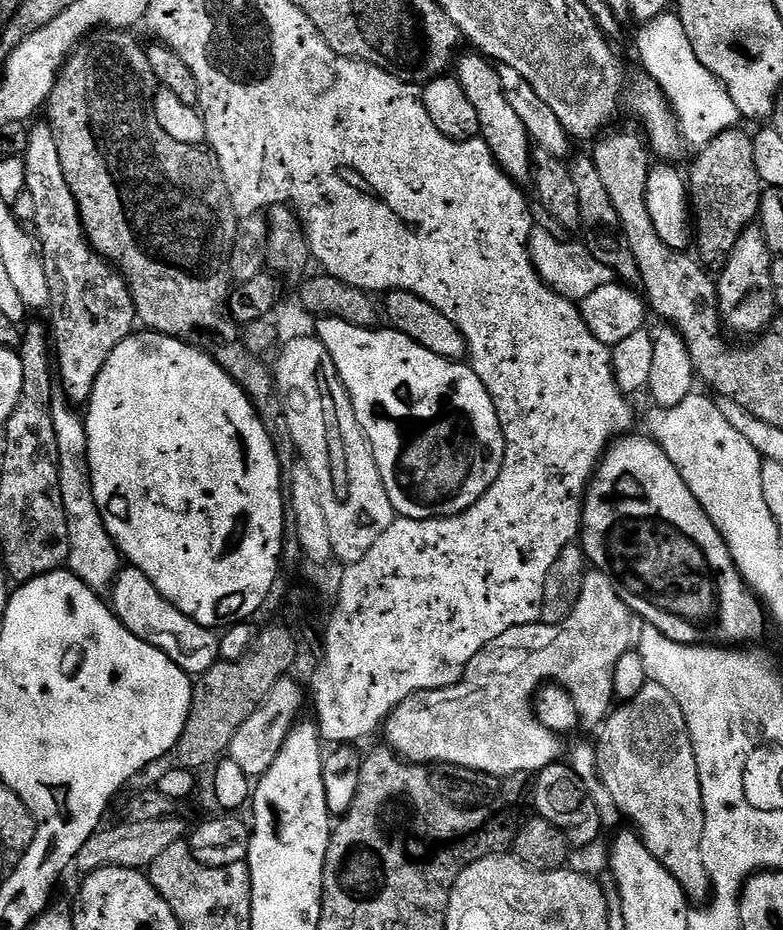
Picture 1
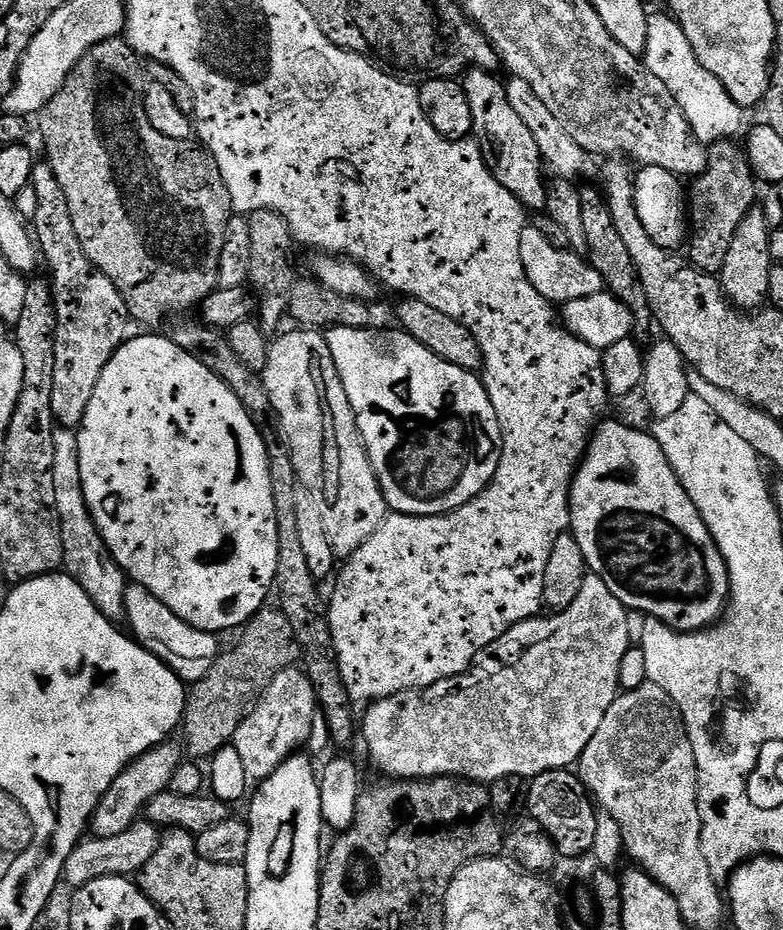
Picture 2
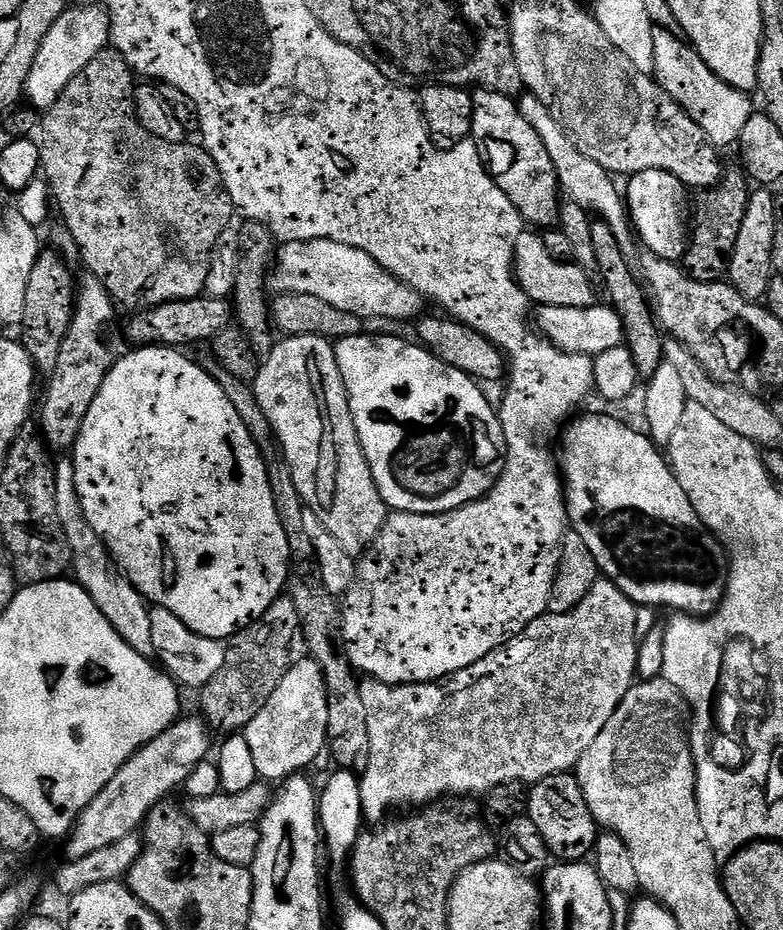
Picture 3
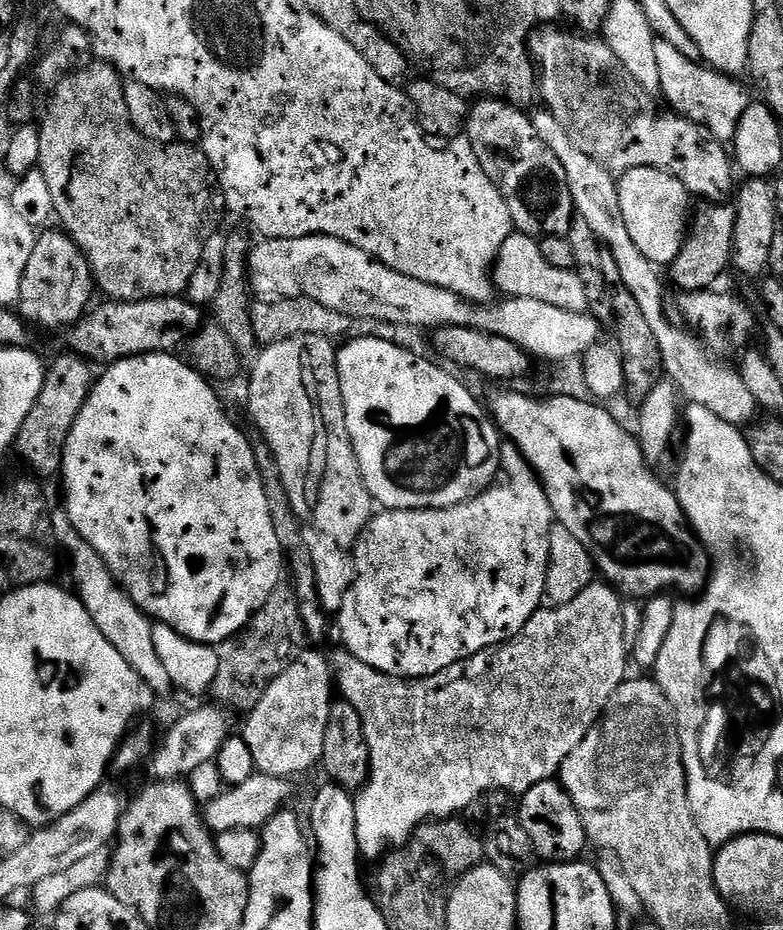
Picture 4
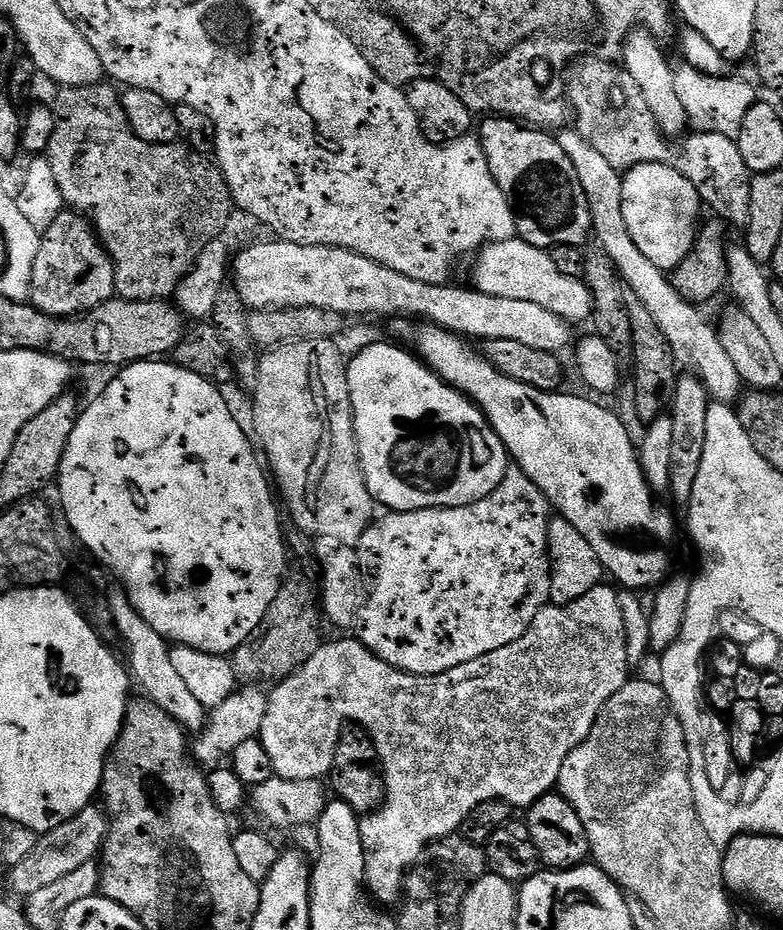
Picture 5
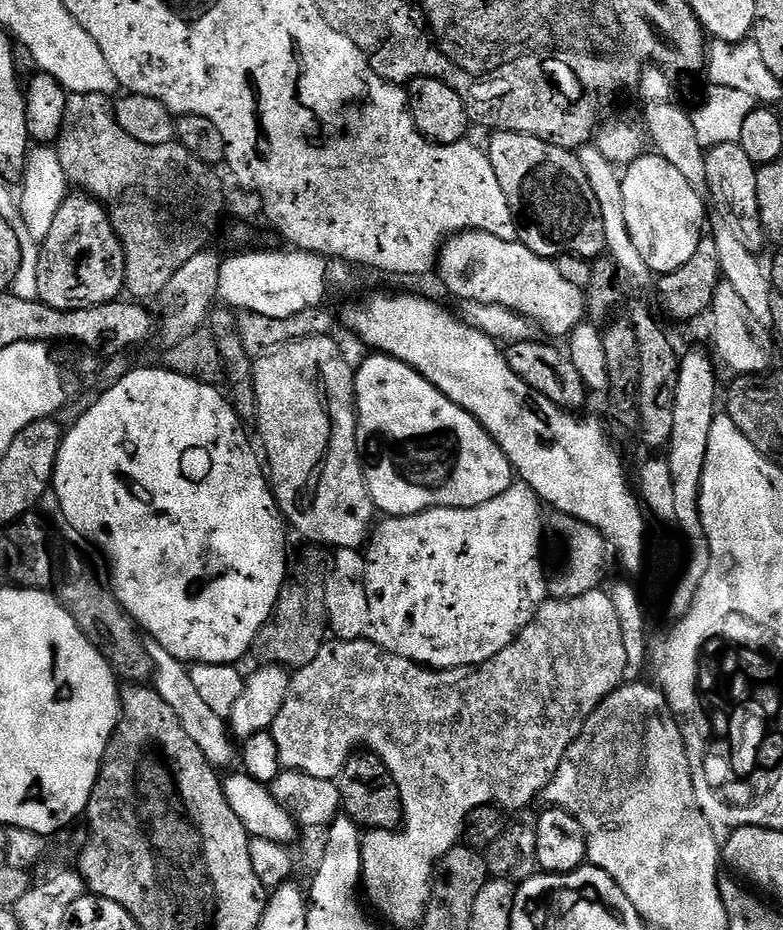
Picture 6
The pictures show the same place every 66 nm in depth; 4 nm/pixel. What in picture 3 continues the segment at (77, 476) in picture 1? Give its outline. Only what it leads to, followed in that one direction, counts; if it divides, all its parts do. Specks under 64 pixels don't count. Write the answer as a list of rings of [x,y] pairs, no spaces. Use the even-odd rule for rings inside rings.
[[[57,459],[56,485],[54,486],[54,502],[58,502],[58,518],[62,522],[62,530],[66,534],[66,542],[70,542],[72,551],[71,575],[76,583],[90,594],[94,606],[104,615],[106,622],[114,626],[117,635],[131,648],[147,653],[152,646],[152,627],[150,626],[150,608],[140,591],[128,581],[122,569],[108,553],[108,547],[102,538],[86,522],[86,514],[82,510],[82,502],[78,498],[78,486],[74,480],[74,466],[71,459]]]

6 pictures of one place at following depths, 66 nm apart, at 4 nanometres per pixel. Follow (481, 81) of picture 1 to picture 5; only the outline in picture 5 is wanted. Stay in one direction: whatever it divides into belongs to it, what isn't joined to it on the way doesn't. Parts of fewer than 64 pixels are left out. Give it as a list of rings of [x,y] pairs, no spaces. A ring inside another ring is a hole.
[[[489,115],[478,124],[478,139],[486,154],[486,162],[490,166],[490,174],[494,174],[494,182],[506,194],[508,205],[516,216],[516,236],[525,240],[530,246],[551,250],[559,244],[580,248],[593,235],[590,202],[582,190],[582,182],[578,182],[578,170],[574,170],[574,162],[566,158],[566,150],[562,150],[559,139],[555,135],[547,136],[539,127],[525,126],[523,123],[509,120],[506,116]]]

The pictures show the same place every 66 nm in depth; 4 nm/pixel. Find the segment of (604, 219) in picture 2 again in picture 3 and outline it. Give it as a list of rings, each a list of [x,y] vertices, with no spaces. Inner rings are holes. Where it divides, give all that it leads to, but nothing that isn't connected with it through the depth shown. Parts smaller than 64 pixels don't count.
[[[599,218],[592,220],[590,236],[594,238],[598,276],[604,279],[604,284],[608,287],[609,298],[607,297],[607,299],[614,305],[617,314],[620,315],[624,323],[624,344],[630,350],[630,354],[634,358],[634,366],[640,372],[641,377],[653,376],[658,370],[658,366],[665,363],[664,346],[666,340],[662,335],[657,317],[654,315],[649,293],[645,291],[638,279],[633,261],[632,264],[628,261],[631,260],[629,253],[624,252],[622,246],[618,246],[618,238],[614,236],[614,230],[610,230],[610,226],[604,220]]]

